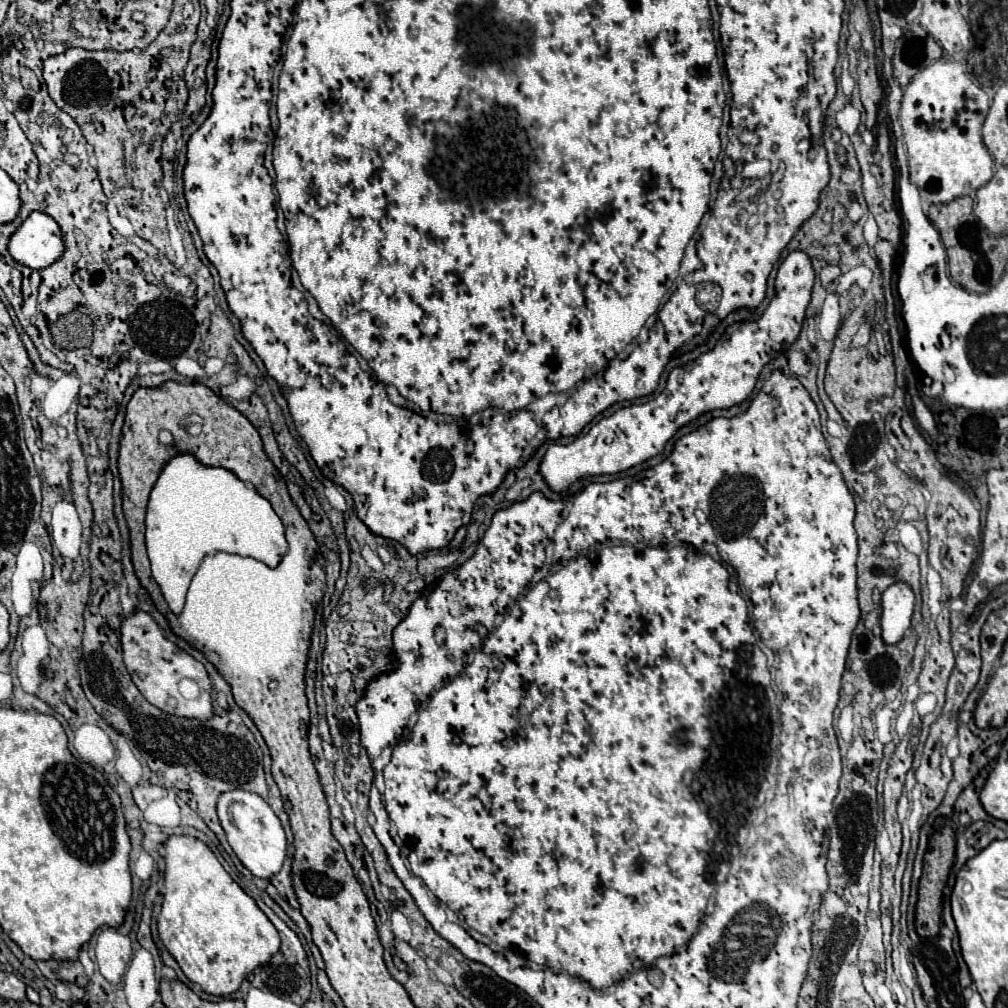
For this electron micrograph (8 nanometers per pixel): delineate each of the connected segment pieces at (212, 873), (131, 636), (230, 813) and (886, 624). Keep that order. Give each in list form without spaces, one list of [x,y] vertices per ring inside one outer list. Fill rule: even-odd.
[[[173,835],[165,843],[165,895],[157,919],[159,937],[167,951],[175,957],[185,977],[201,985],[211,995],[231,995],[241,987],[241,981],[259,965],[267,963],[279,951],[279,933],[257,903],[231,879],[215,853],[199,839]]]
[[[137,611],[131,617],[123,619],[121,647],[123,647],[125,665],[127,665],[127,671],[133,679],[133,683],[137,685],[141,695],[151,705],[155,705],[163,713],[169,713],[175,717],[201,719],[201,721],[213,717],[211,679],[209,679],[205,665],[199,663],[197,659],[193,659],[183,649],[179,649],[175,643],[171,643],[149,613]],[[183,677],[191,680],[188,683],[183,683]],[[179,685],[189,685],[188,690],[179,692]]]
[[[243,789],[223,793],[217,803],[217,813],[231,849],[255,877],[271,879],[275,873],[279,873],[287,857],[287,837],[273,809],[259,795]]]
[[[897,581],[883,593],[883,613],[881,613],[881,629],[883,641],[895,645],[903,639],[905,631],[911,625],[915,595],[905,581]]]

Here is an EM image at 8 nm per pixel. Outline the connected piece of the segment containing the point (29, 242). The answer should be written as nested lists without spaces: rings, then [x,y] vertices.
[[[31,213],[9,241],[9,253],[29,269],[45,269],[65,253],[63,231],[47,213]]]

